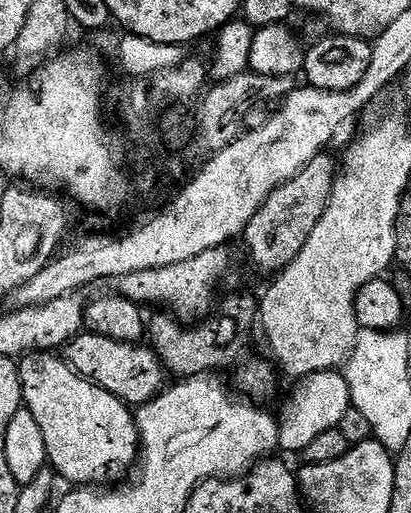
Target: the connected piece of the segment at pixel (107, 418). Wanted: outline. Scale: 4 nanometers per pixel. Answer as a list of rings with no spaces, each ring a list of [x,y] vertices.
[[[51,351],[27,354],[19,361],[19,374],[24,406],[29,415],[37,419],[41,435],[45,439],[50,468],[62,480],[64,477],[65,480],[72,481],[70,484],[75,487],[103,487],[108,483],[122,482],[136,468],[140,447],[135,413],[124,401],[117,399],[117,395],[109,395],[109,391],[77,375],[77,371],[73,371],[62,356]]]

